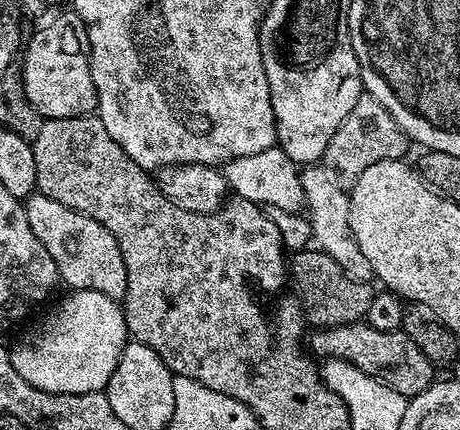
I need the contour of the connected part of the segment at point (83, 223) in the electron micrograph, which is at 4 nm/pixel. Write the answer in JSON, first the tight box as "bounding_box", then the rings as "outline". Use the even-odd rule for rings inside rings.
{"bounding_box":[23,191,127,298],"outline":[[[38,191],[23,201],[23,210],[33,235],[37,235],[41,247],[49,251],[64,286],[67,284],[72,290],[101,291],[101,295],[123,298],[127,290],[125,259],[121,259],[117,239],[109,235],[100,221],[81,215],[81,211],[73,211],[73,207],[65,207],[65,203],[57,203],[57,199],[49,199],[49,195]]]}

